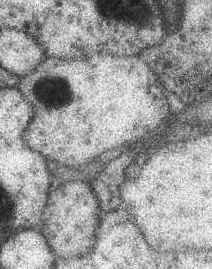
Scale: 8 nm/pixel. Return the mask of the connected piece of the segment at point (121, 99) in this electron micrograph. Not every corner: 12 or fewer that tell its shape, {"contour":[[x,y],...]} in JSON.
{"contour":[[138,55],[46,56],[27,146],[78,173],[172,117]]}

